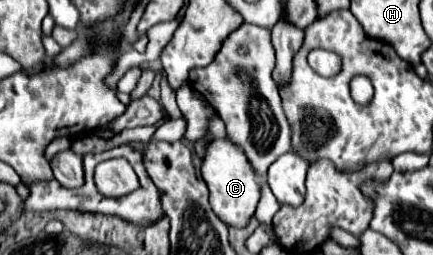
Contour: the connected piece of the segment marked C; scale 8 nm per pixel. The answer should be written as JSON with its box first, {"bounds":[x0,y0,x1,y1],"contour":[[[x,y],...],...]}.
{"bounds":[200,137,260,227],"contour":[[[228,137],[212,139],[206,145],[206,155],[200,171],[202,171],[202,179],[210,189],[210,205],[216,211],[216,215],[226,225],[246,227],[260,201],[260,183],[248,157],[242,153],[242,147],[234,145],[234,141],[228,141]]]}

